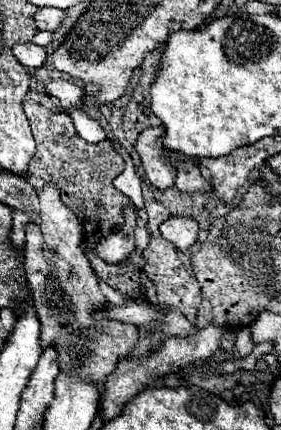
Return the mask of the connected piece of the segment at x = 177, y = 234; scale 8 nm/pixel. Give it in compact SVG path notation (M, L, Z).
M172 216L166 222L160 224L160 234L172 242L178 250L188 250L190 246L194 246L196 238L198 238L198 224L190 218L182 218L182 216Z

